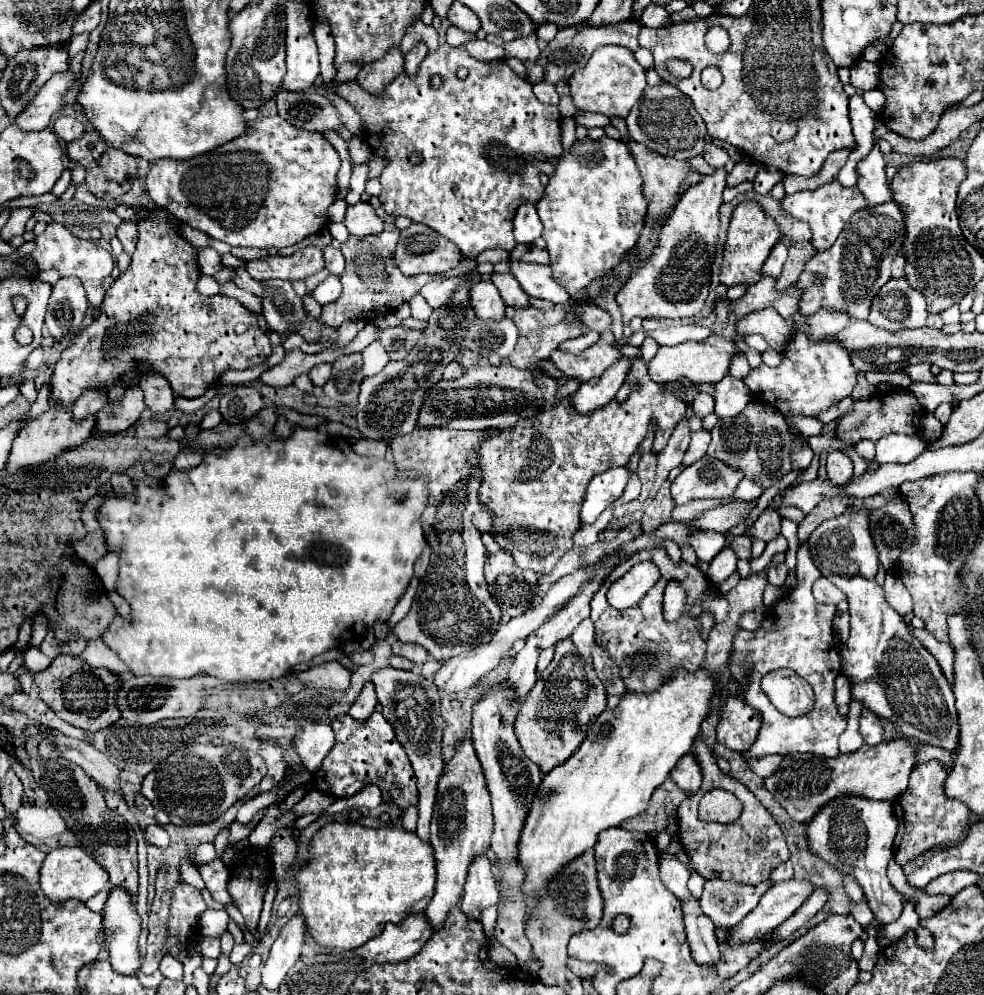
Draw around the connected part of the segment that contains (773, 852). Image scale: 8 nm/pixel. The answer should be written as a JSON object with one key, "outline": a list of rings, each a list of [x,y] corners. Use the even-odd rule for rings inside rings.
{"outline":[[[696,738],[692,744],[692,756],[698,760],[702,768],[702,786],[698,794],[688,796],[680,806],[678,806],[678,838],[690,856],[696,872],[704,876],[706,880],[720,878],[720,880],[732,880],[732,882],[742,882],[742,884],[760,884],[768,880],[770,872],[780,864],[790,858],[790,850],[786,846],[784,834],[776,818],[762,806],[762,802],[756,800],[756,796],[746,790],[740,782],[734,782],[734,778],[724,776],[716,764],[716,758],[712,756],[712,750],[704,744],[702,738]],[[712,788],[722,788],[732,792],[740,802],[742,802],[742,814],[736,818],[732,824],[708,824],[698,818],[698,802],[700,798],[712,790]]]}

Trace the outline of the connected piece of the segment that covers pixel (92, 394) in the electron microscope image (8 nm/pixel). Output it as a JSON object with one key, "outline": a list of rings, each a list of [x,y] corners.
{"outline":[[[88,390],[86,394],[82,394],[82,398],[78,398],[78,402],[74,404],[72,412],[74,412],[74,418],[86,418],[90,414],[98,414],[108,402],[108,396],[102,394],[102,390]]]}

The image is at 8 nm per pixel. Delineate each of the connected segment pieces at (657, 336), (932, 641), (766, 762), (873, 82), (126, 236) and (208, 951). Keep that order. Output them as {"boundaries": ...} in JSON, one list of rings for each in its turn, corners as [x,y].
{"boundaries":[[[[674,326],[650,331],[649,335],[659,346],[675,346],[688,340],[704,340],[710,336],[710,330],[701,326]]],[[[910,628],[910,632],[928,648],[928,652],[936,658],[936,662],[940,664],[946,680],[952,684],[954,682],[954,650],[952,650],[952,644],[948,642],[938,642],[928,630],[914,630]]],[[[774,754],[774,756],[766,756],[766,758],[758,758],[758,760],[750,760],[750,768],[760,776],[760,778],[768,778],[770,774],[774,774],[778,770],[778,766],[782,764],[782,758],[780,754]]],[[[860,58],[850,68],[850,84],[860,90],[874,90],[880,84],[880,66],[878,62],[868,62]]],[[[124,220],[124,222],[120,224],[120,228],[118,228],[116,236],[118,236],[118,240],[122,242],[124,252],[132,256],[132,254],[134,254],[134,250],[136,250],[136,238],[138,238],[136,222],[132,222],[132,220]]],[[[203,937],[200,943],[201,955],[218,959],[221,954],[220,939]]]]}

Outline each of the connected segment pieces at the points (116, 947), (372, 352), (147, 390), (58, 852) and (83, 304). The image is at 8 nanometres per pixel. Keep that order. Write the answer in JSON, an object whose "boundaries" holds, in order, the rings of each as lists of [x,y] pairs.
{"boundaries":[[[[114,886],[108,890],[108,900],[102,910],[102,934],[100,944],[106,946],[112,970],[122,976],[134,976],[142,966],[142,956],[138,952],[140,938],[140,916],[136,910],[136,896],[126,892],[122,886]]],[[[374,340],[368,348],[364,348],[362,358],[364,358],[364,366],[362,366],[364,376],[374,376],[388,364],[388,354],[378,340]]],[[[144,374],[140,378],[140,388],[144,390],[144,402],[154,414],[164,414],[174,406],[174,392],[164,378],[158,374]]],[[[76,846],[52,850],[50,854],[46,854],[46,860],[40,868],[40,888],[56,902],[62,902],[66,898],[76,898],[86,902],[106,886],[108,886],[108,872],[96,860],[92,860],[86,850]]],[[[62,278],[52,288],[46,312],[46,326],[50,336],[60,342],[68,332],[76,332],[88,310],[88,300],[78,278]]]]}

